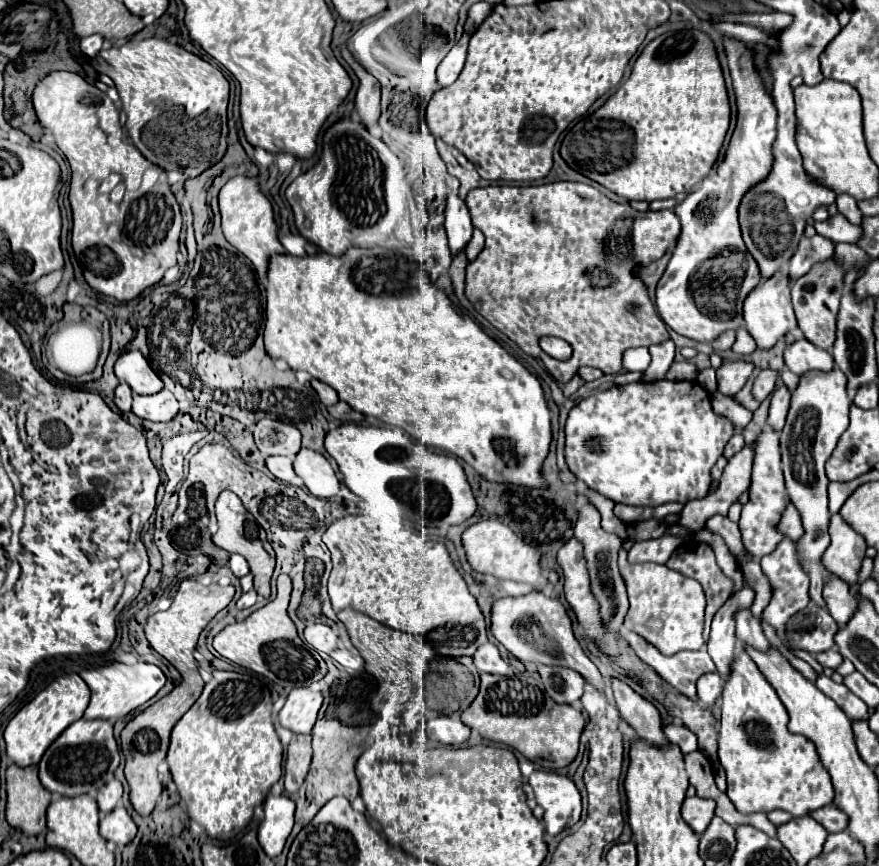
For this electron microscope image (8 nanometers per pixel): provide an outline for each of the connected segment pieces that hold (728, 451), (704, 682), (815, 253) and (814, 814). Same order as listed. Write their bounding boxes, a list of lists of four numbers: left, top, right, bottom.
[[724,433,744,459],[696,673,722,707],[790,235,834,279],[808,805,846,833]]

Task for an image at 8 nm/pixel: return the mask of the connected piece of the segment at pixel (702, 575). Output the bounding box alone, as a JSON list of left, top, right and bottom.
[666,541,734,627]

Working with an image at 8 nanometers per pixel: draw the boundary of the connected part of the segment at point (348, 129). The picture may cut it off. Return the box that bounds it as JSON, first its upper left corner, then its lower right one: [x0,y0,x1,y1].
[286,119,418,255]

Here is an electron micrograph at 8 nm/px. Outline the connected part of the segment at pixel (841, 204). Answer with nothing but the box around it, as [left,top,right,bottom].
[836,193,862,225]

